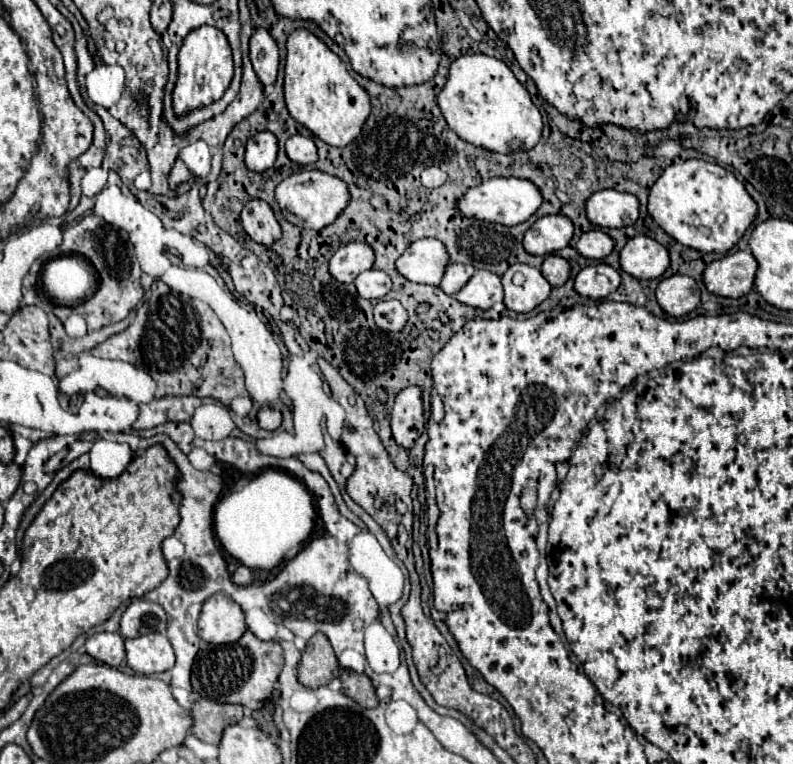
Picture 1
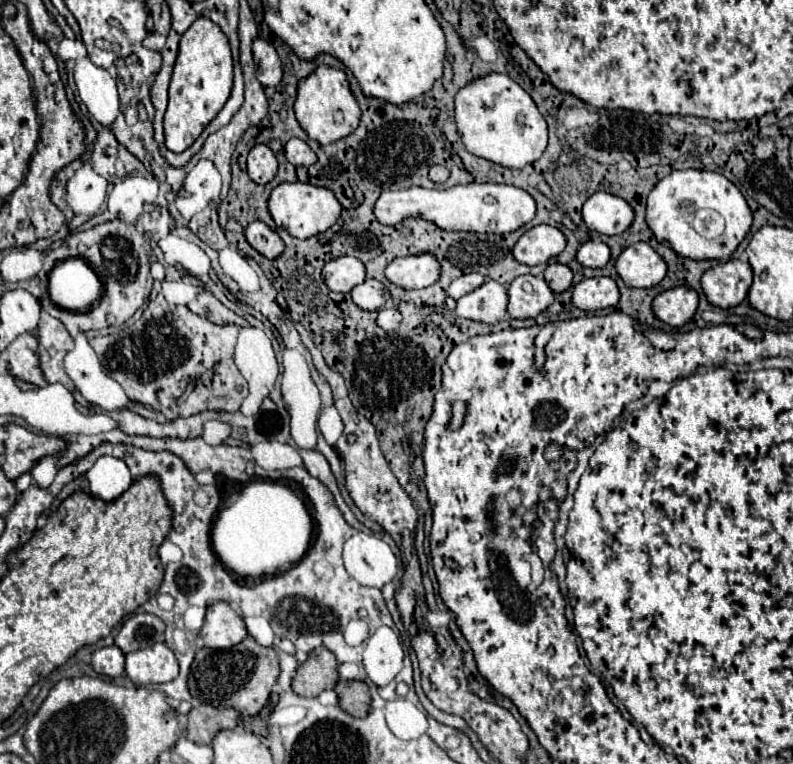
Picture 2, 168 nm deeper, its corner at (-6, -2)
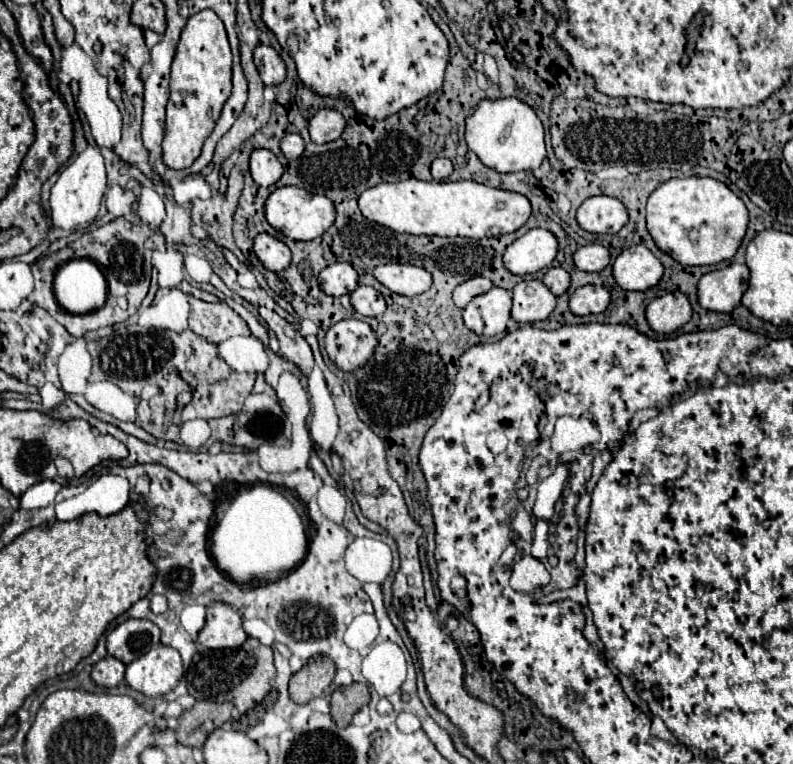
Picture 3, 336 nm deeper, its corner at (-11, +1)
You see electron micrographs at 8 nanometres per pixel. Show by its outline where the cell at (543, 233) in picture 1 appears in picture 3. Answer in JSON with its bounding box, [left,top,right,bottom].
[504,228,558,274]

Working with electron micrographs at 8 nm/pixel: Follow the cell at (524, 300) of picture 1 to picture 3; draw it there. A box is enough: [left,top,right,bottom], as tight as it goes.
[512,280,556,324]

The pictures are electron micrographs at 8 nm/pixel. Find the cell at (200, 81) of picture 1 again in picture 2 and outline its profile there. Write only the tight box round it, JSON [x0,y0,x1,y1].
[165,17,233,153]

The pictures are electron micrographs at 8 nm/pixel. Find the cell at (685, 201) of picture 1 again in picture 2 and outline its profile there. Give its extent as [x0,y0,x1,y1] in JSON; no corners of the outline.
[645,171,753,261]

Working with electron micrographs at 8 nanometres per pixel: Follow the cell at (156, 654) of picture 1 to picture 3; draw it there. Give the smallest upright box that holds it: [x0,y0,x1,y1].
[126,646,182,696]

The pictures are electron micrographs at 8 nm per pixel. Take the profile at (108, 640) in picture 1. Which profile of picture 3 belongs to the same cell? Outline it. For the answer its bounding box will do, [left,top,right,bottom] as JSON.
[90,656,126,688]

